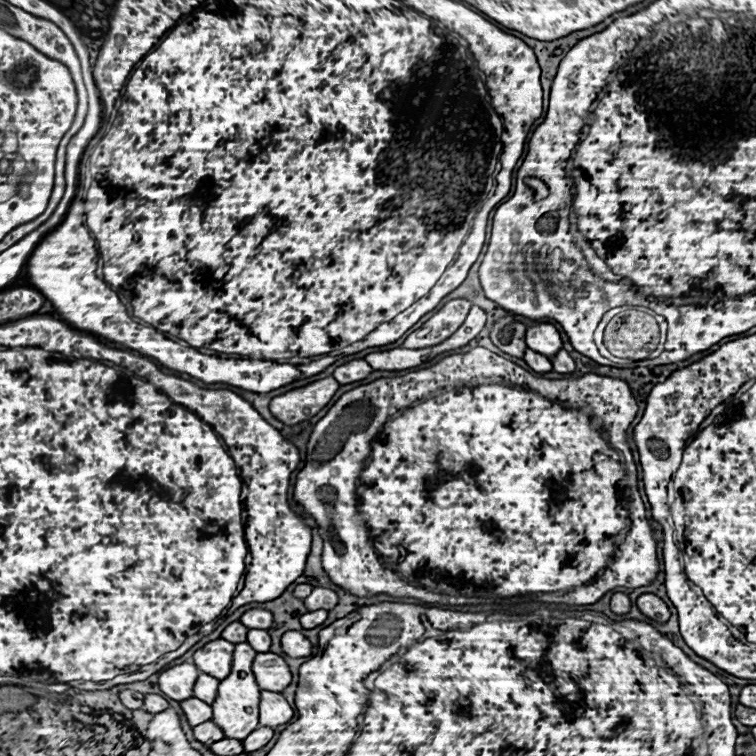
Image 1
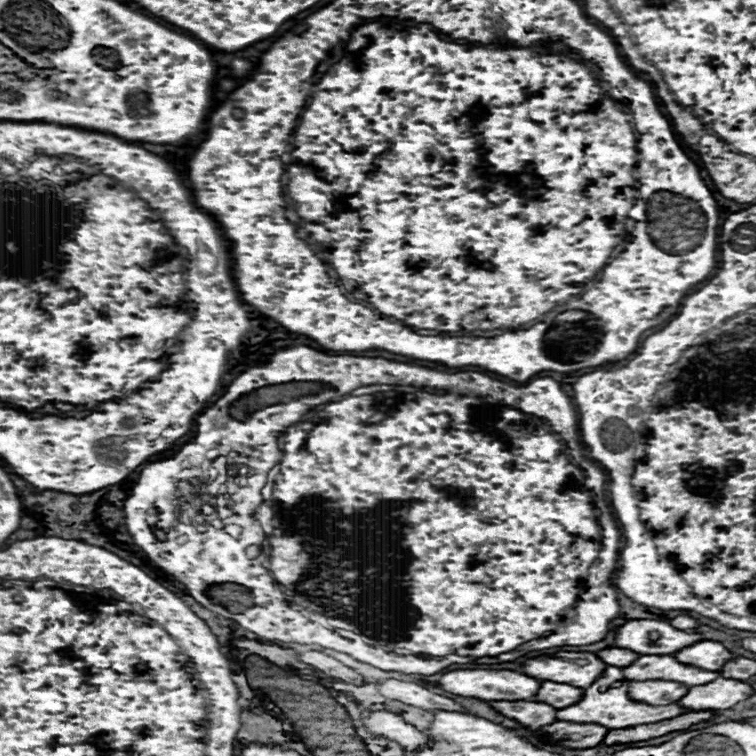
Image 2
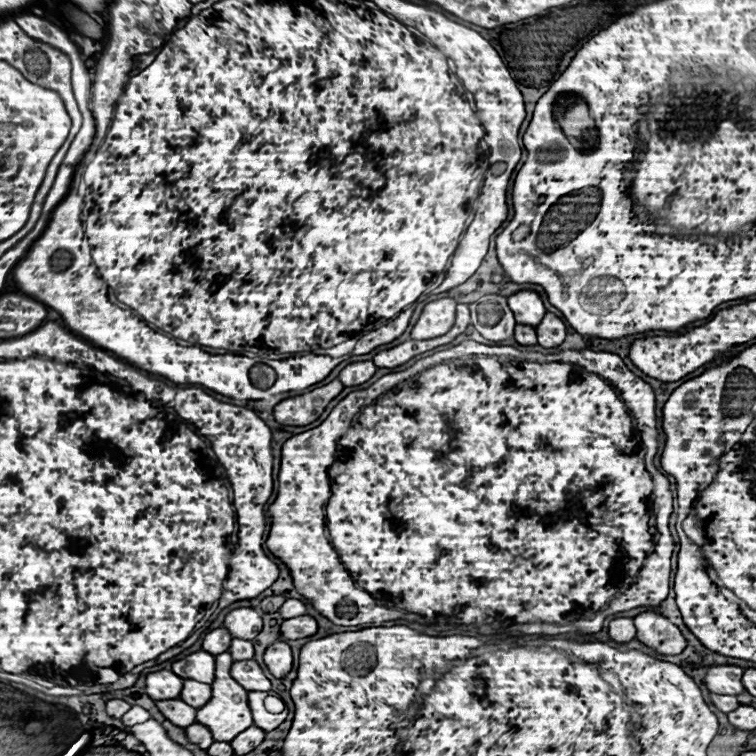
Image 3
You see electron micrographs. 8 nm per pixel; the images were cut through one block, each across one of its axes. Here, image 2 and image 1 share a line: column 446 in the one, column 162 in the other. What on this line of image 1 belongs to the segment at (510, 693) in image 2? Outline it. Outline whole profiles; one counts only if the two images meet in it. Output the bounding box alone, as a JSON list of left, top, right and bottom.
[158,664,198,700]

